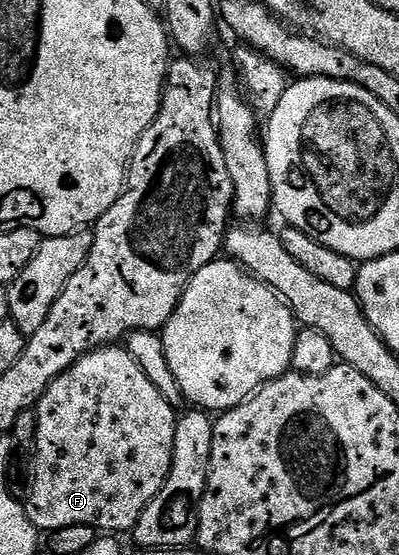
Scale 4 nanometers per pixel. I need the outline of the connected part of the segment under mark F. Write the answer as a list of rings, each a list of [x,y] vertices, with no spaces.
[[[111,345],[90,351],[84,357],[77,359],[67,371],[60,373],[60,377],[56,377],[50,382],[48,389],[42,394],[42,400],[37,405],[36,414],[38,424],[36,425],[36,441],[32,448],[34,484],[30,487],[30,496],[24,499],[26,515],[32,521],[32,525],[42,533],[64,529],[64,525],[88,525],[98,533],[133,532],[144,513],[144,509],[152,501],[152,497],[156,497],[156,493],[160,493],[160,489],[168,477],[172,465],[174,442],[176,441],[176,425],[180,418],[175,407],[168,401],[164,401],[160,389],[156,389],[156,385],[152,385],[152,381],[148,381],[144,369],[140,369],[140,365],[136,365],[136,361],[132,361],[132,357],[126,351],[125,346]]]

